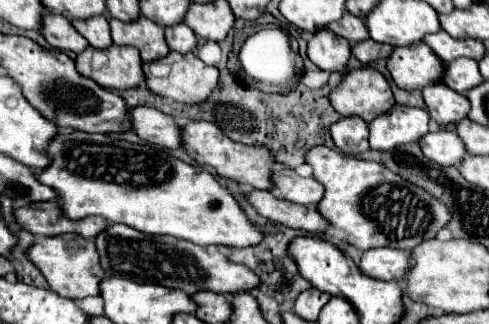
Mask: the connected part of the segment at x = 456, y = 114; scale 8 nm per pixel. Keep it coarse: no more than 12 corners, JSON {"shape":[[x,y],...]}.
{"shape":[[444,83],[424,87],[430,117],[442,127],[468,117],[470,101]]}

